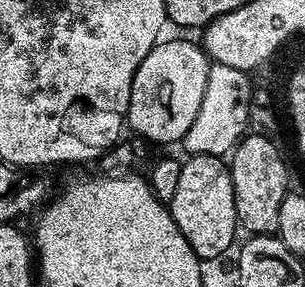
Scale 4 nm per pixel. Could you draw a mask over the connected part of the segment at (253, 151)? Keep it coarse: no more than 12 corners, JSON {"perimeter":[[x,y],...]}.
{"perimeter":[[251,133],[229,157],[235,220],[278,234],[289,191],[278,144]]}

